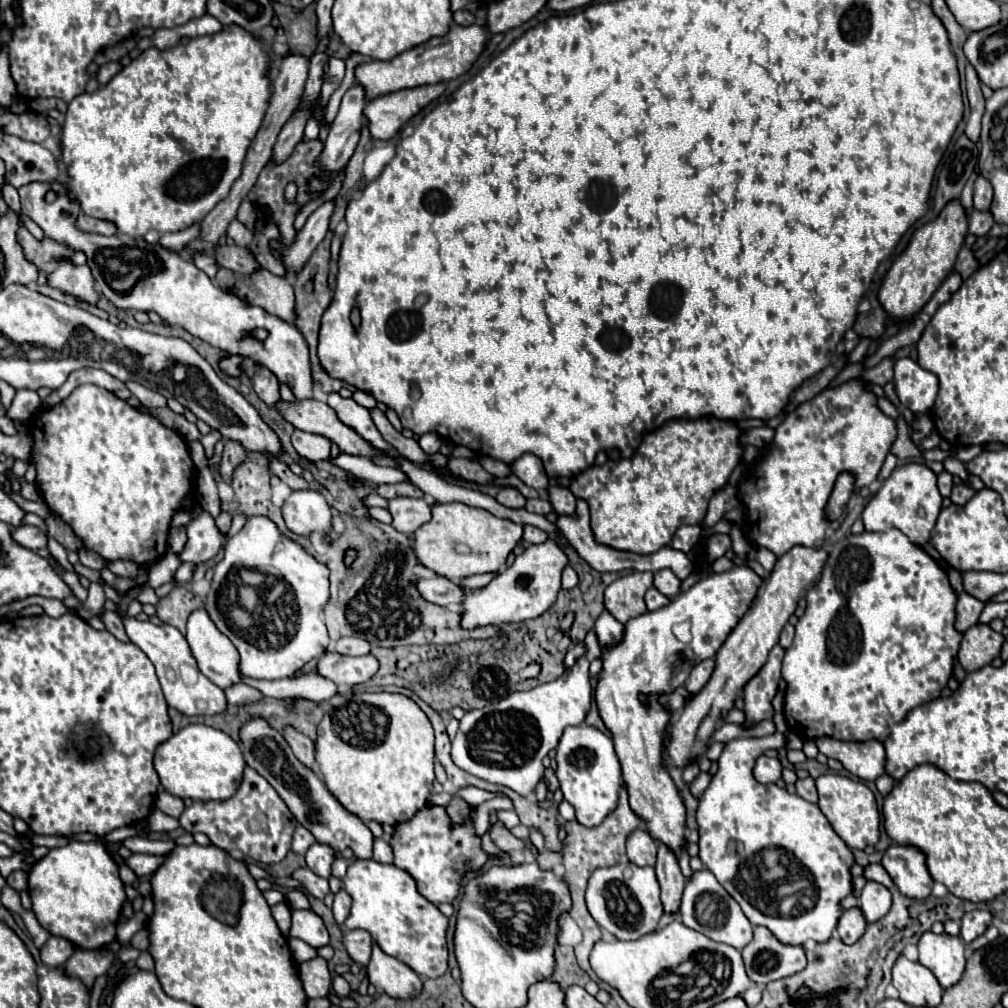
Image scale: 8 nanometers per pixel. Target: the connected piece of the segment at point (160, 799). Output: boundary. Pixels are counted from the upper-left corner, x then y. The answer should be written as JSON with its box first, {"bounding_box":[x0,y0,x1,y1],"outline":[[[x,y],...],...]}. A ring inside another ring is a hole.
{"bounding_box":[157,792,185,818],"outline":[[[159,792],[157,794],[157,806],[167,814],[167,816],[173,816],[173,818],[179,818],[181,812],[185,810],[183,806],[183,800],[169,794],[169,792]]]}

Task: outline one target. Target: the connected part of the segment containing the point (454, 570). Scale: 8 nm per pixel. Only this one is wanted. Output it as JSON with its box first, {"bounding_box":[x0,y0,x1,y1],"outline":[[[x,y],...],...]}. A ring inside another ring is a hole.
{"bounding_box":[411,502,523,578],"outline":[[[437,502],[431,506],[429,524],[423,524],[411,536],[415,540],[413,552],[417,552],[419,564],[445,578],[467,578],[473,574],[503,570],[507,556],[523,536],[523,526],[511,520],[501,520],[483,508],[471,508],[461,502]],[[459,544],[465,544],[469,552],[459,552]]]}

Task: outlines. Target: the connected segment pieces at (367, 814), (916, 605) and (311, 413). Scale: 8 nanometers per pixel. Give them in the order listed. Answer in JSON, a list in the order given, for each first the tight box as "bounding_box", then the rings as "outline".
[{"bounding_box":[315,692,433,826],"outline":[[[363,692],[353,694],[341,700],[335,706],[329,706],[321,724],[319,738],[315,746],[315,758],[321,768],[321,778],[329,792],[341,802],[347,812],[353,812],[363,822],[379,822],[397,826],[401,822],[409,822],[415,812],[419,812],[433,788],[433,728],[425,716],[425,712],[403,694],[387,694],[387,692]]]},{"bounding_box":[783,530,961,740],"outline":[[[885,530],[885,532],[863,532],[853,534],[835,542],[829,548],[829,560],[823,568],[821,580],[807,592],[807,608],[805,614],[795,624],[795,640],[785,650],[783,658],[783,678],[787,680],[785,694],[785,718],[789,730],[803,740],[809,738],[835,738],[835,740],[885,740],[889,736],[889,728],[901,722],[907,712],[915,706],[921,706],[933,698],[939,698],[939,692],[947,686],[947,680],[953,676],[953,664],[957,658],[961,634],[955,630],[955,604],[957,596],[949,584],[947,574],[935,564],[935,560],[919,546],[911,544],[901,530]]]},{"bounding_box":[275,398,377,458],"outline":[[[313,398],[295,400],[295,402],[279,400],[275,408],[295,428],[329,438],[341,448],[341,452],[367,456],[367,458],[377,454],[377,450],[369,442],[365,442],[361,436],[357,436],[349,426],[345,426],[333,412],[333,408],[329,408],[325,402],[317,402]]]}]

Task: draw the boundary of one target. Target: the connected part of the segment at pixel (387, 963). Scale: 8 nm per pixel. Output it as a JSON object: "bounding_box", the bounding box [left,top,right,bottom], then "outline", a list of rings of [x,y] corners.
{"bounding_box":[367,944,421,998],"outline":[[[373,944],[367,974],[373,986],[377,986],[393,998],[411,998],[421,990],[419,976],[401,960],[385,954],[377,944]]]}

